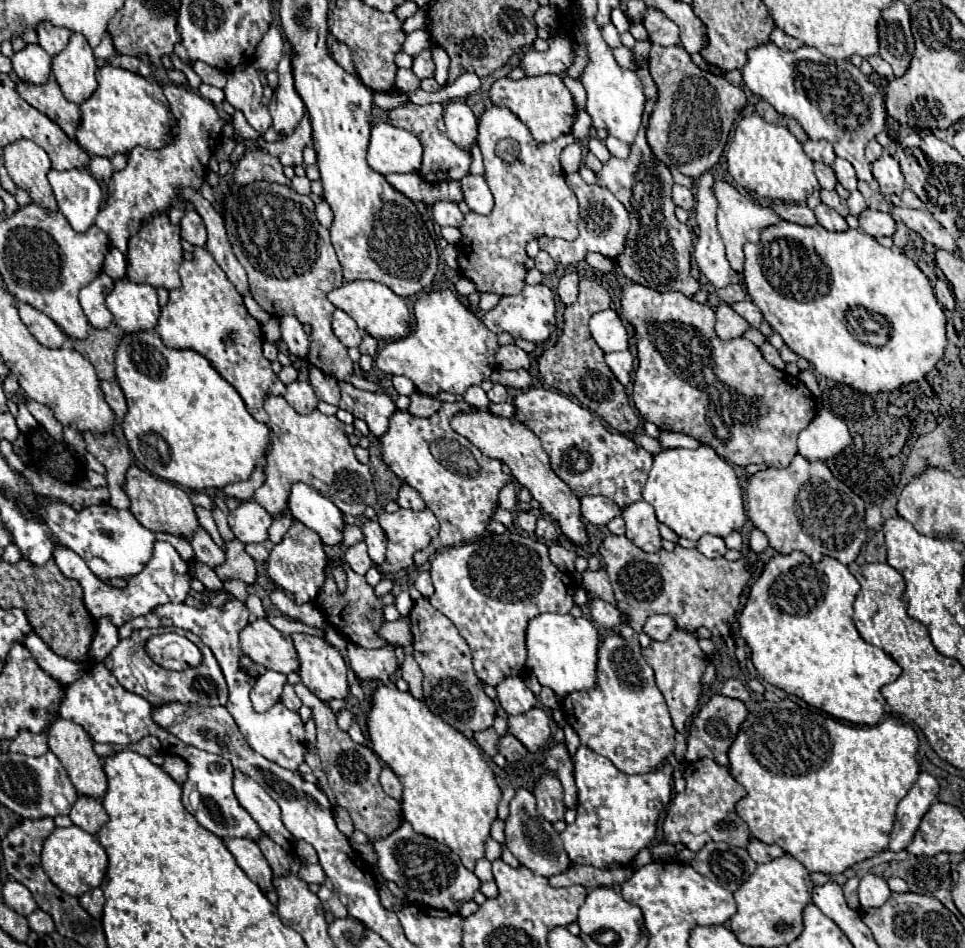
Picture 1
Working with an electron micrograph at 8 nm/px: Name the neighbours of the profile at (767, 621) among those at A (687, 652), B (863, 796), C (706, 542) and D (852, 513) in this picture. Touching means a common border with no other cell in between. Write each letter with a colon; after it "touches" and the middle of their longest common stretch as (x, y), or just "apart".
A: apart
B: touches (850, 723)
C: apart
D: touches (811, 558)

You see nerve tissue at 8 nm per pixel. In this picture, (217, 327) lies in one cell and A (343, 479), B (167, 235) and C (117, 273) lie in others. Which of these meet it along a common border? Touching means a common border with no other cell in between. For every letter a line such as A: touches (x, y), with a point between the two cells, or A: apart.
A: touches (265, 409)
B: touches (179, 276)
C: apart

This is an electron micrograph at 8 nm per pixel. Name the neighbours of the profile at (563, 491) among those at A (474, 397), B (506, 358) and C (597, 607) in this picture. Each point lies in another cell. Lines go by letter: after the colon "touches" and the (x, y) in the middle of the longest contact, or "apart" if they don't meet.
A: touches (479, 408)
B: apart
C: apart

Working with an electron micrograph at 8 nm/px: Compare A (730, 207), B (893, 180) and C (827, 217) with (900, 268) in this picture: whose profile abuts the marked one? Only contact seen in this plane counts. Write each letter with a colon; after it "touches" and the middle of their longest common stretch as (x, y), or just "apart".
A: touches (754, 242)
B: apart
C: touches (831, 230)

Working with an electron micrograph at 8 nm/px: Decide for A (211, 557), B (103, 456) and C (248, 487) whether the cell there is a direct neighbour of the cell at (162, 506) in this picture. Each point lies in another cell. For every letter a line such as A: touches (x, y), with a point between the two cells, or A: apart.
A: touches (193, 534)
B: touches (125, 489)
C: apart

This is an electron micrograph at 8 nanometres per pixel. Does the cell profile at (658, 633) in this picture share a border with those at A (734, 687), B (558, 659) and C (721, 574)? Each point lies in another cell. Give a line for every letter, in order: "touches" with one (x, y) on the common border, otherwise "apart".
A: apart
B: apart
C: touches (663, 614)

